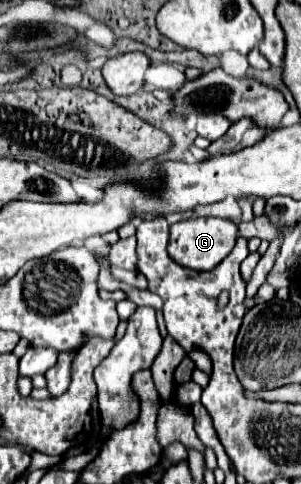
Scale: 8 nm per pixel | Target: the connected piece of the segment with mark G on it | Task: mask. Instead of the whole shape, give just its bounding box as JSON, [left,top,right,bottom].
[168,218,238,272]

